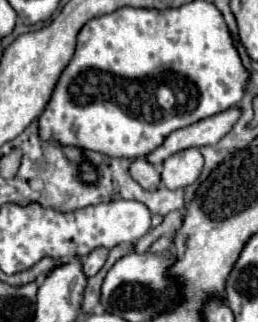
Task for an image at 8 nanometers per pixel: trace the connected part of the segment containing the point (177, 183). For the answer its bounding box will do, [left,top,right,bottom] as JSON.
[162,149,204,189]

